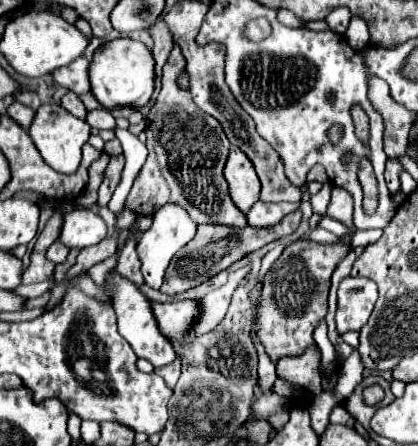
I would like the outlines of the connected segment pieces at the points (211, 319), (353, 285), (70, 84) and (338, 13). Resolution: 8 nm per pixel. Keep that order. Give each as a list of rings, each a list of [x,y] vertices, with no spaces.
[[[248,263],[245,268],[232,272],[228,276],[228,284],[216,288],[208,296],[200,300],[202,304],[202,314],[198,322],[192,328],[192,334],[204,334],[206,330],[212,330],[216,324],[222,322],[222,316],[226,314],[230,306],[232,295],[239,283],[248,275],[251,265]]]
[[[352,278],[340,282],[336,328],[340,334],[346,330],[360,330],[378,298],[378,288],[370,278]]]
[[[80,56],[78,60],[74,60],[72,64],[68,64],[66,68],[58,68],[58,72],[52,74],[54,82],[66,90],[72,90],[74,94],[84,94],[90,92],[90,82],[86,76],[86,68],[88,68],[90,60]]]
[[[338,8],[338,10],[334,10],[334,12],[326,18],[326,22],[328,22],[328,26],[330,26],[332,32],[344,34],[346,28],[348,28],[348,24],[350,24],[350,14],[348,14],[344,8]]]

